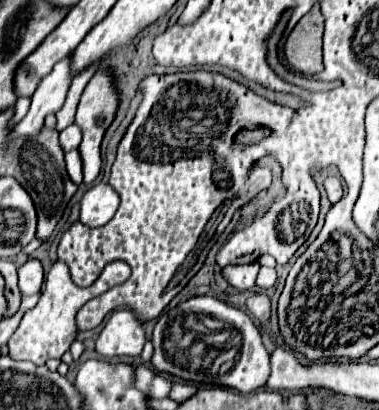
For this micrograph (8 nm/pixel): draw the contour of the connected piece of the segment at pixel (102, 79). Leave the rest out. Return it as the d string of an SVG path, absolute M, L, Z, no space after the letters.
M98 70L90 80L90 92L84 92L84 96L80 98L80 104L78 104L78 112L76 112L76 124L82 130L82 142L78 146L78 152L80 152L80 158L82 158L82 170L84 170L84 182L86 184L96 180L96 176L100 172L100 166L102 166L100 142L104 138L106 128L114 120L116 108L118 108L118 96L114 92L112 78L106 70Z

